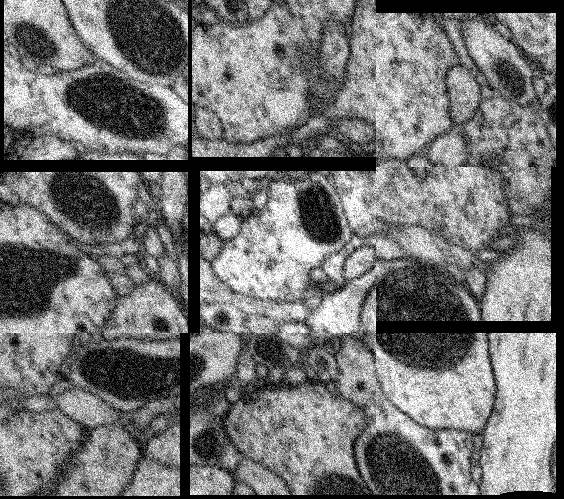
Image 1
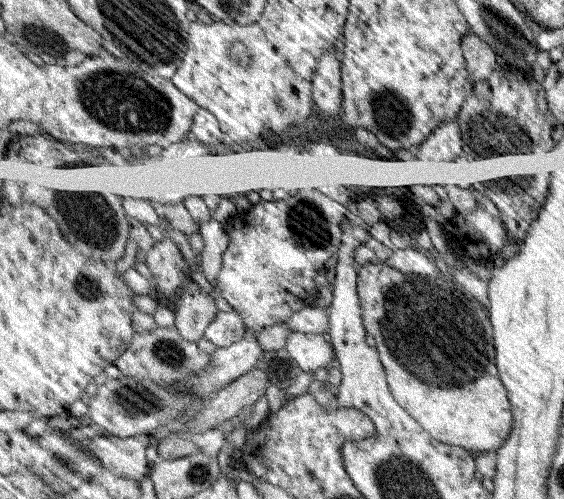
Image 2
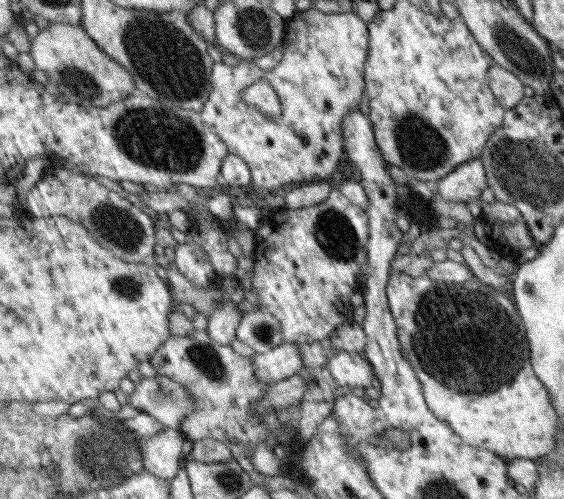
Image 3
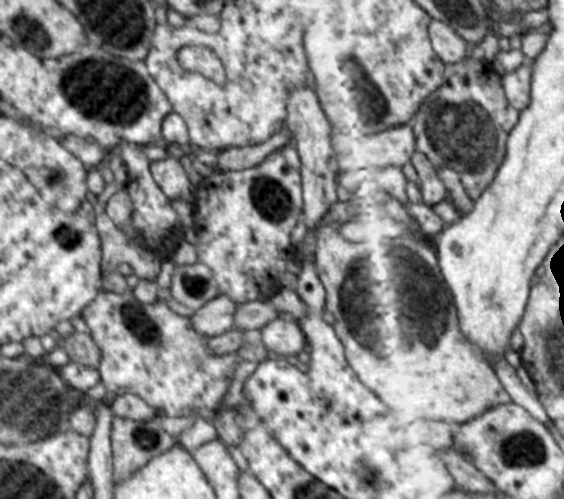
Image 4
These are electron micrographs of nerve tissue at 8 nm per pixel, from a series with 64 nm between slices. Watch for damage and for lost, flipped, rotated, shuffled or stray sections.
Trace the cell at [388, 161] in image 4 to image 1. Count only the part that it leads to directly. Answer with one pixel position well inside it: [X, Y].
[450, 151]

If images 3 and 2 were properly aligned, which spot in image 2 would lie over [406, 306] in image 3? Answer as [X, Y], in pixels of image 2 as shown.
[375, 290]

